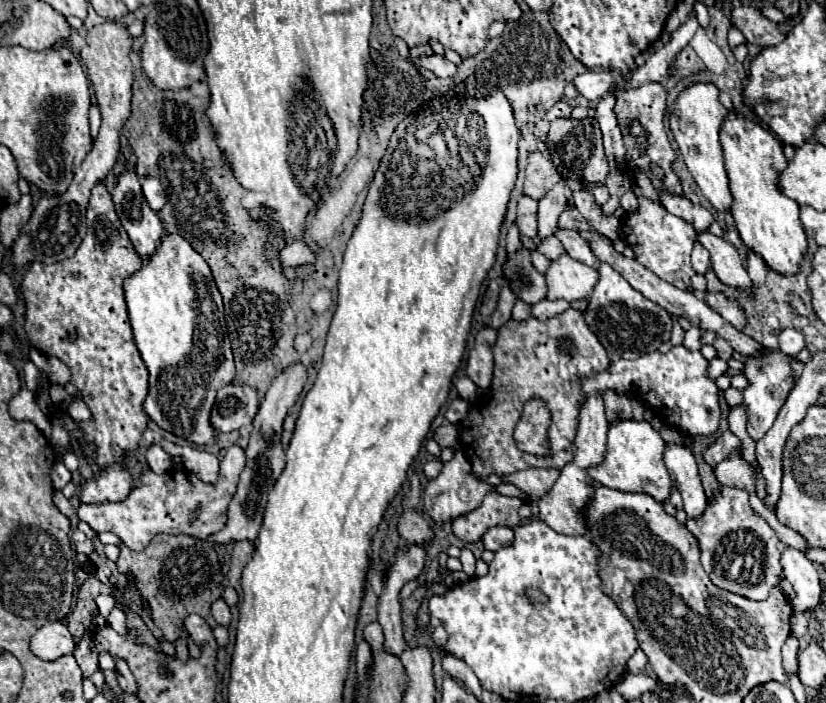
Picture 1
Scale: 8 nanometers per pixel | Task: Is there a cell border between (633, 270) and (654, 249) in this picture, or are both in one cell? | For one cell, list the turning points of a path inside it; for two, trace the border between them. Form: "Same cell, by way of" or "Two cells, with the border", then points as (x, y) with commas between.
Two cells, with the border (635, 258), (641, 265), (644, 265), (663, 281), (667, 281), (667, 283), (674, 285), (677, 289), (688, 290)

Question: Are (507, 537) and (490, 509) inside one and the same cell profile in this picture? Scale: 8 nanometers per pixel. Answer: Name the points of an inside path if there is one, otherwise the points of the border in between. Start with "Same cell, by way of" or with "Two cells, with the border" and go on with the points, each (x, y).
Two cells, with the border (481, 540), (483, 538), (483, 535), (485, 535), (485, 533), (487, 533), (487, 531), (490, 528), (496, 526), (514, 528)

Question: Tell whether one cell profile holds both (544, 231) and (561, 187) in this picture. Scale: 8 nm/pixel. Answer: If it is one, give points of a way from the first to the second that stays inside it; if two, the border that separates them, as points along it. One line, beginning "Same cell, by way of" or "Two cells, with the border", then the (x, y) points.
Same cell, by way of (556, 208)

